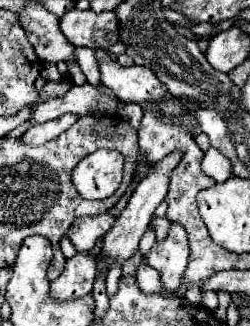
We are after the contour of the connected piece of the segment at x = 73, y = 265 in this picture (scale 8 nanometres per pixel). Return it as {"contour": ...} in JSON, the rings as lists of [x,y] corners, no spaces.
{"contour":[[[76,253],[72,259],[66,261],[64,273],[56,279],[50,281],[50,297],[56,301],[74,301],[80,297],[86,297],[92,293],[92,283],[96,277],[96,261],[90,253]]]}

